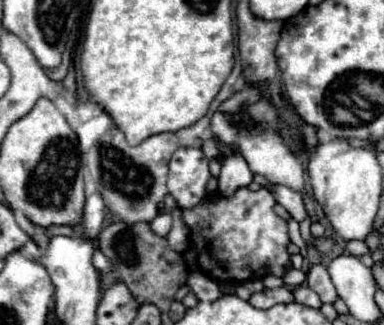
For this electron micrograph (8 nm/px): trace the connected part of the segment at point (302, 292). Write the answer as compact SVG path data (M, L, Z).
M307 285L295 287L295 289L293 289L293 295L295 295L295 301L301 303L301 305L305 305L305 307L313 307L313 309L319 309L319 307L321 307L319 295L317 295L313 289L309 289Z

